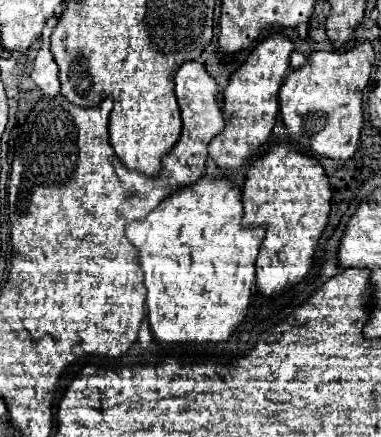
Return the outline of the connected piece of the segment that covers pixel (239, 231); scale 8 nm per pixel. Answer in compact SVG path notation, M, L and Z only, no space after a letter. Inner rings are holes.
M204 174L198 182L184 186L172 196L164 198L144 220L136 220L126 226L128 240L140 252L148 322L158 342L162 344L224 342L236 332L250 304L252 286L256 280L254 262L266 232L262 226L244 228L242 216L244 208L238 186L232 184L230 180L210 178Z

